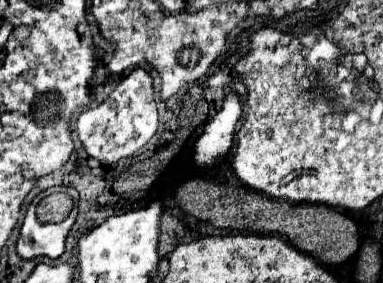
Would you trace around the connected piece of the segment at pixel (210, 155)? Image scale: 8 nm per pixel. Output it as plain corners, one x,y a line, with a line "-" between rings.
227,92
227,98
223,102
223,108
209,120
203,134
199,136
195,144
195,164
197,166
213,166
219,158
223,158
231,144
233,144
233,132
235,124
241,118
241,102
235,92

